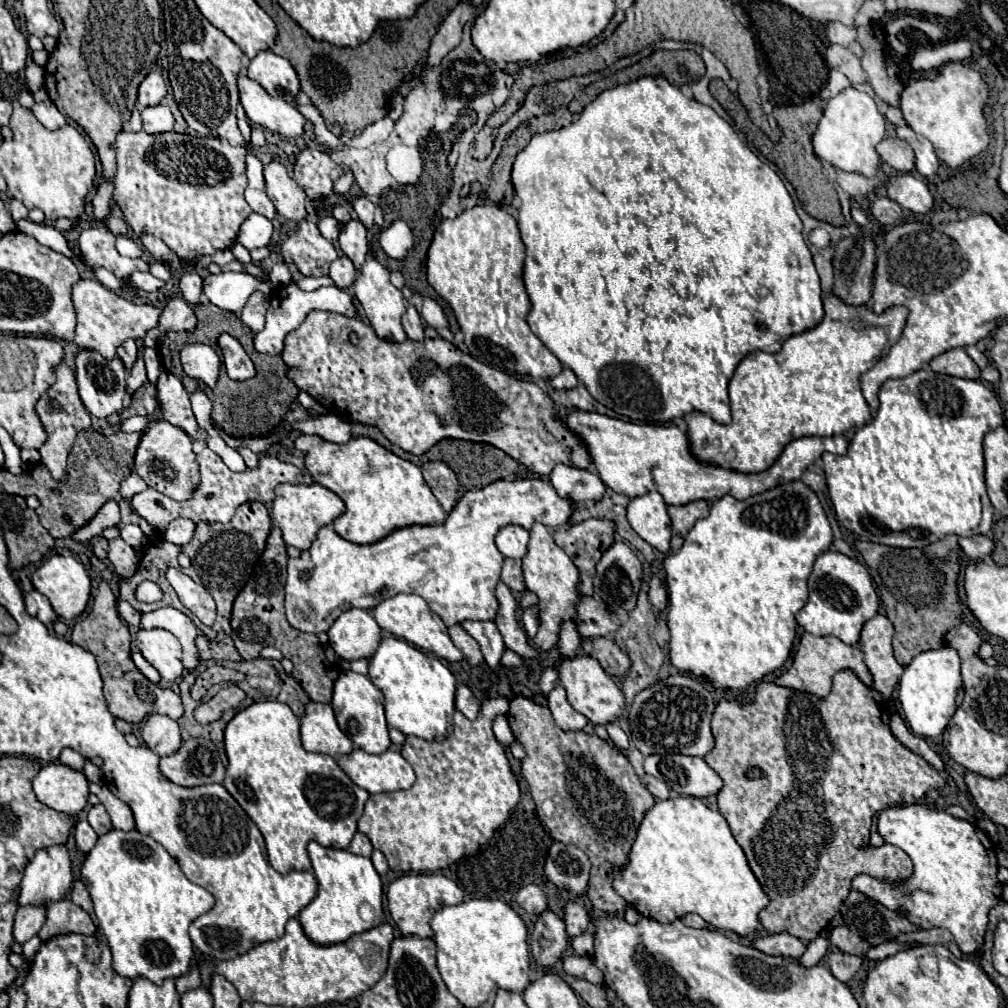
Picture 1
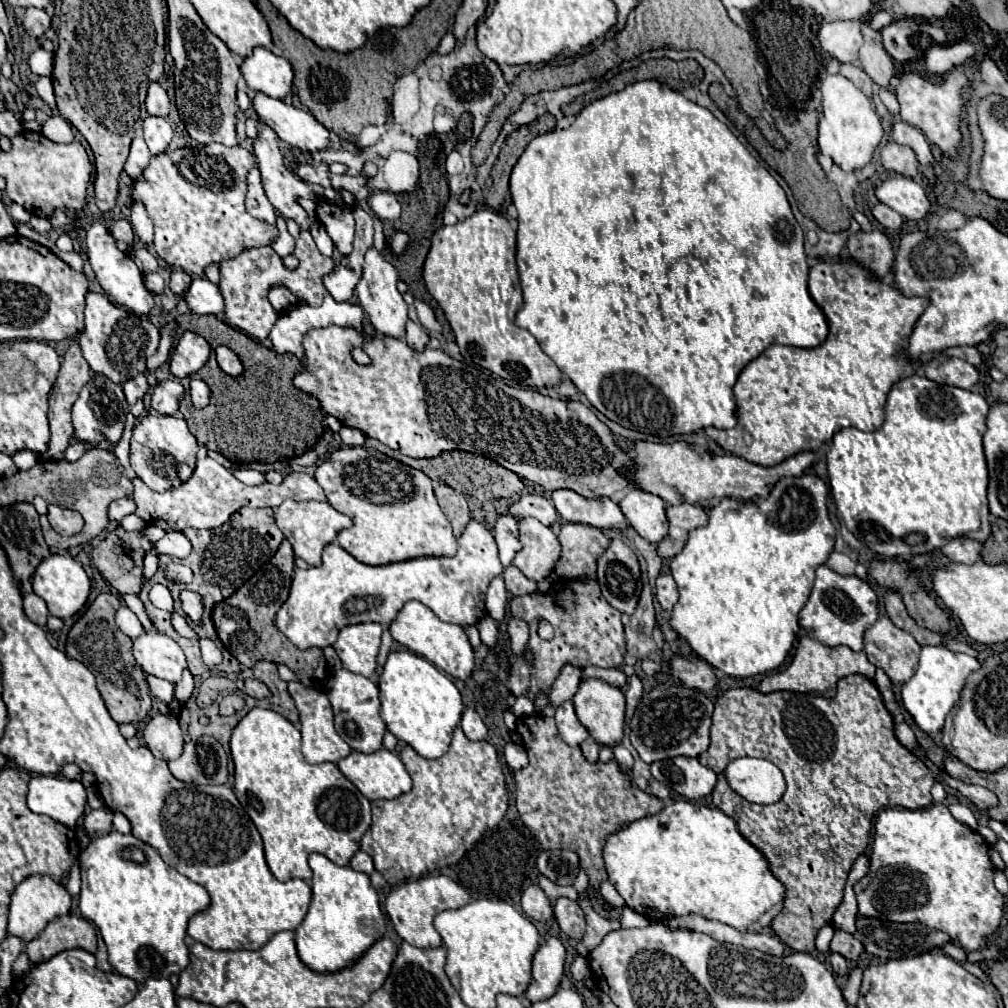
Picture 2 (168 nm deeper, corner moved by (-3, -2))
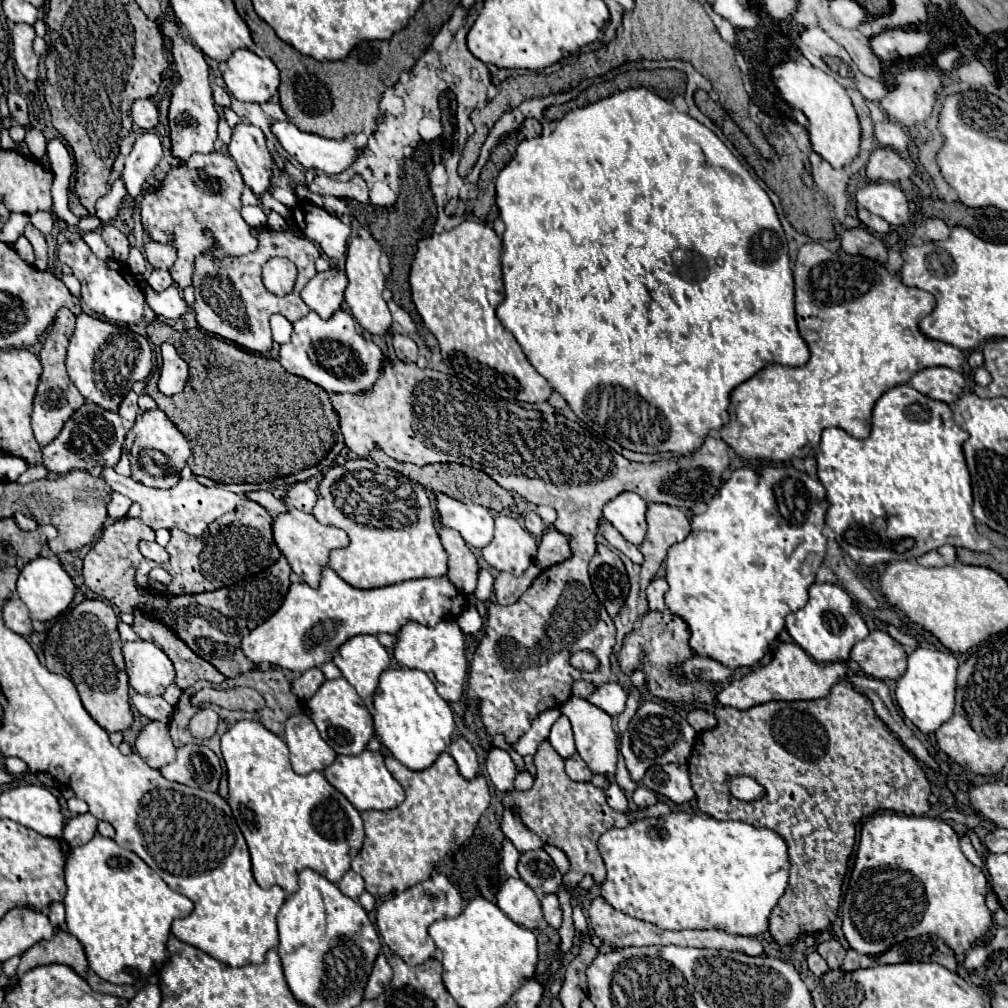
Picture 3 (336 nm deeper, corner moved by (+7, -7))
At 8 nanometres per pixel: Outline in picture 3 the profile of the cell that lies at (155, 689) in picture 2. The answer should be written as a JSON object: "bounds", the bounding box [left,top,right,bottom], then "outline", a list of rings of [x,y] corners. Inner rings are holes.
{"bounds":[131,694,173,724],"outline":[[[133,694],[133,696],[131,696],[131,702],[133,702],[133,706],[137,708],[137,712],[143,714],[143,716],[147,716],[149,720],[157,720],[157,722],[163,722],[163,724],[167,724],[167,722],[171,720],[173,708],[165,702],[163,696],[147,698],[147,696]]]}

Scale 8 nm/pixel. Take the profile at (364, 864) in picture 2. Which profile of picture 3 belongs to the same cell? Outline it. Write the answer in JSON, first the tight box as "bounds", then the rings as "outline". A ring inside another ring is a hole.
{"bounds":[339,870,365,900],"outline":[[[349,870],[341,880],[339,880],[339,890],[345,894],[345,896],[349,896],[349,898],[353,898],[353,900],[359,900],[359,896],[363,894],[363,890],[365,890],[365,882],[363,882],[363,878],[359,876],[359,874],[355,874],[353,870]]]}

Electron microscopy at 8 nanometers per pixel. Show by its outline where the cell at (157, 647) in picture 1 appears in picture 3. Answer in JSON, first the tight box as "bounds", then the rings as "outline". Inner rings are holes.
{"bounds":[123,640,175,696],"outline":[[[137,640],[123,646],[129,686],[143,696],[161,696],[175,682],[175,670],[167,654],[153,642]]]}

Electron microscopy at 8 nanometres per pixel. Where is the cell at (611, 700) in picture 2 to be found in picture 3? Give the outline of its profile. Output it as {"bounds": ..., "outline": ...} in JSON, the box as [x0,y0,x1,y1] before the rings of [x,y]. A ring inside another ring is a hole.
{"bounds":[561,696,617,778],"outline":[[[571,696],[563,706],[561,706],[561,714],[565,714],[571,724],[573,724],[573,734],[575,734],[575,744],[577,744],[577,752],[579,756],[587,762],[587,766],[591,768],[591,772],[601,774],[605,778],[611,778],[615,774],[615,766],[617,766],[617,734],[613,730],[613,720],[609,714],[605,714],[603,710],[599,710],[597,706],[589,704],[583,698]]]}

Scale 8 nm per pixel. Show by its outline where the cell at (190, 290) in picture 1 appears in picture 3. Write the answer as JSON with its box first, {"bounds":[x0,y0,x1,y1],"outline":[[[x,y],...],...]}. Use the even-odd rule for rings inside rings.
{"bounds":[147,270,173,292],"outline":[[[153,270],[153,272],[147,276],[147,282],[149,282],[149,286],[151,286],[153,290],[157,290],[157,292],[161,292],[161,290],[165,290],[165,288],[169,288],[169,286],[173,284],[171,274],[169,274],[167,270]]]}

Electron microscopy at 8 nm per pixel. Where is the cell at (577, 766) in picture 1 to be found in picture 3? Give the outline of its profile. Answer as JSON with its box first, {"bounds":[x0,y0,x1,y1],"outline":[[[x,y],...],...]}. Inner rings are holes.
{"bounds":[503,740,669,984],"outline":[[[545,740],[537,754],[535,754],[535,784],[529,792],[511,792],[511,794],[503,794],[503,804],[505,808],[517,808],[517,816],[519,820],[533,830],[545,844],[557,846],[559,850],[563,850],[569,858],[569,872],[563,875],[563,890],[557,893],[561,904],[563,919],[561,927],[558,930],[561,945],[559,956],[549,964],[545,974],[537,974],[537,982],[545,984],[547,978],[551,978],[559,968],[561,968],[561,960],[563,956],[571,949],[575,936],[575,927],[572,919],[572,905],[570,903],[570,893],[573,888],[583,880],[585,874],[591,874],[595,878],[597,884],[601,884],[605,880],[605,864],[601,860],[601,854],[597,852],[597,840],[599,836],[609,830],[611,826],[615,828],[623,828],[629,822],[633,822],[635,818],[659,818],[669,814],[669,806],[663,802],[657,802],[655,806],[647,808],[647,810],[635,810],[629,814],[621,814],[621,812],[613,812],[607,806],[605,800],[605,792],[601,788],[595,788],[593,784],[579,784],[569,780],[569,776],[565,774],[563,768],[563,760],[561,756],[551,748],[551,744]]]}

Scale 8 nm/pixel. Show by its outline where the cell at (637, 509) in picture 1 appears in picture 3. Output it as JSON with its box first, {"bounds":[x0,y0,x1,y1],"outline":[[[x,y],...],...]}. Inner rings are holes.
{"bounds":[603,492,647,544],"outline":[[[621,492],[603,506],[603,518],[631,544],[641,544],[645,538],[647,502],[635,492]]]}

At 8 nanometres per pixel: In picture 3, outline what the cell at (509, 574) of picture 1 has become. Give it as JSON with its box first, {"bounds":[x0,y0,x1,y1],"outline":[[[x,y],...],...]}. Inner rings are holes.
{"bounds":[494,564,541,606],"outline":[[[531,564],[525,572],[523,572],[523,576],[513,576],[513,574],[509,574],[509,572],[499,572],[497,574],[497,578],[494,580],[494,595],[497,596],[497,602],[501,604],[501,606],[511,606],[511,604],[515,604],[517,600],[519,600],[519,596],[531,586],[531,582],[537,578],[537,574],[539,574],[541,570],[535,566],[535,564]]]}

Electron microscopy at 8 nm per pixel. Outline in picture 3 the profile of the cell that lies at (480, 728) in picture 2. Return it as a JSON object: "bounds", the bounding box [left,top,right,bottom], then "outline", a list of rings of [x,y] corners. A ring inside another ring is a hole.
{"bounds":[447,738,479,780],"outline":[[[455,738],[451,742],[451,746],[447,748],[449,754],[453,756],[453,760],[459,766],[459,772],[465,780],[473,780],[479,774],[479,764],[477,764],[477,756],[473,746],[465,740],[465,738]]]}

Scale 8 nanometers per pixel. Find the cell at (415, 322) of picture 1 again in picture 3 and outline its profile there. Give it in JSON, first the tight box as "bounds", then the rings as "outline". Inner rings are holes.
{"bounds":[393,334,417,364],"outline":[[[395,334],[393,336],[393,348],[395,348],[395,354],[399,360],[403,360],[405,364],[409,362],[415,362],[417,360],[417,344],[409,338],[409,336],[401,336],[401,334]]]}

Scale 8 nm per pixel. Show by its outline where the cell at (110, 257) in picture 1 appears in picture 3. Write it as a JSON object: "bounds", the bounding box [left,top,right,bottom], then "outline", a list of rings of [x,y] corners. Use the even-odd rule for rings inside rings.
{"bounds":[57,240,145,324],"outline":[[[83,240],[75,244],[71,242],[59,244],[57,256],[61,264],[67,264],[73,270],[73,276],[81,282],[83,302],[97,316],[105,316],[105,320],[111,320],[115,324],[137,324],[143,318],[143,308],[145,308],[143,292],[135,282],[133,274],[125,266],[121,266],[115,260],[99,260]]]}

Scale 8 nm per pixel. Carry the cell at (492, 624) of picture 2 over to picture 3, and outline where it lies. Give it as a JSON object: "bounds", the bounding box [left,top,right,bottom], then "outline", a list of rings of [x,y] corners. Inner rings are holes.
{"bounds":[457,606,483,634],"outline":[[[467,606],[465,612],[463,612],[461,616],[457,616],[457,624],[459,624],[459,628],[461,628],[465,634],[475,634],[475,632],[481,628],[483,620],[481,620],[481,616],[479,616],[476,608]]]}

